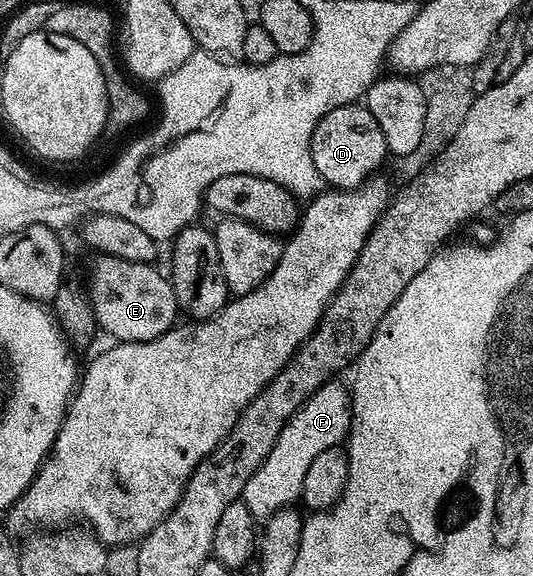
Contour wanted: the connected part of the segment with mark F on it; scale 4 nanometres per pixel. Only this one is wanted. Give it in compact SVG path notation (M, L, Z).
M338 379L328 380L295 412L282 428L269 457L249 478L240 496L256 521L264 521L279 509L294 505L301 497L306 471L322 451L338 447L351 429L351 396Z

